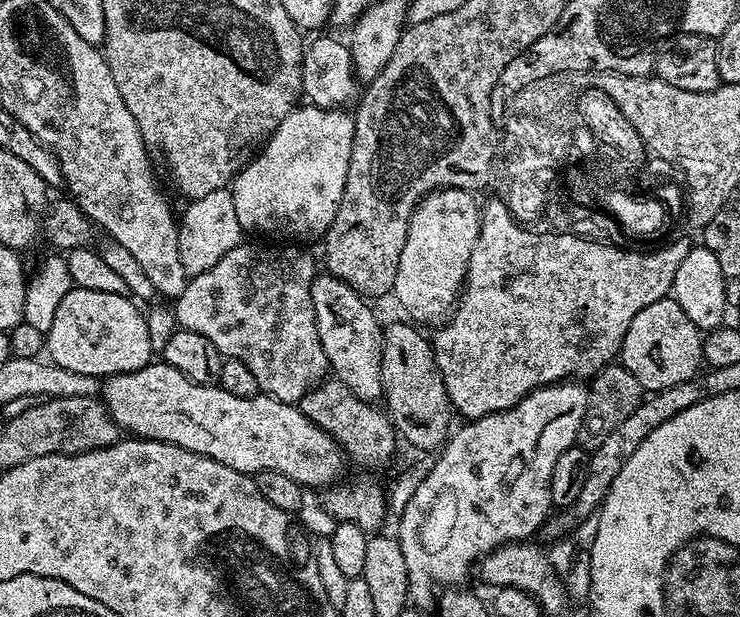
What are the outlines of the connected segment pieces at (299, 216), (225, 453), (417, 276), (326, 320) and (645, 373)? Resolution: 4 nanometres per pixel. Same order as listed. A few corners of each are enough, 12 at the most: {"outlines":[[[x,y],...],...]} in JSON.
{"outlines":[[[297,106],[230,185],[245,233],[319,241],[354,116]],[[174,366],[102,384],[114,422],[308,490],[340,445],[297,405],[237,398]],[[438,188],[412,212],[392,292],[417,325],[461,295],[482,208]],[[346,282],[312,283],[331,375],[369,402],[384,395],[384,329]],[[676,300],[634,314],[618,360],[651,394],[693,379],[702,332]]]}

